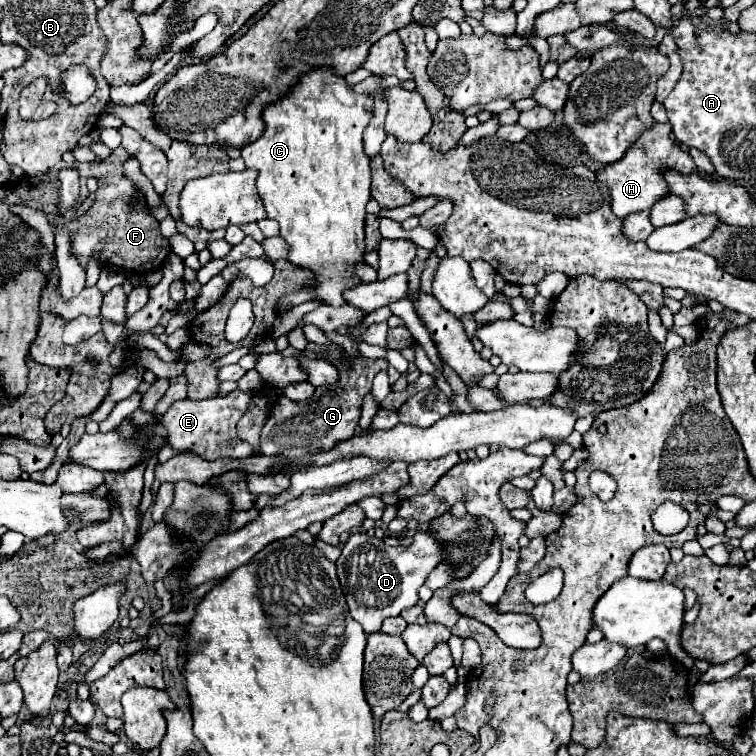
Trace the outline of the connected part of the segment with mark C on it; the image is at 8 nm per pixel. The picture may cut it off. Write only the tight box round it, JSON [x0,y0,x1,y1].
[241,67,373,305]

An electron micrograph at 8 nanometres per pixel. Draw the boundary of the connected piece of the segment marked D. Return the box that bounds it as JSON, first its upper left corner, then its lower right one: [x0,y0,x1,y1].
[337,533,441,633]

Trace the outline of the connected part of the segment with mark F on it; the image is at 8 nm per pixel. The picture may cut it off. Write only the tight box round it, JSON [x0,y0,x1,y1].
[49,147,171,273]

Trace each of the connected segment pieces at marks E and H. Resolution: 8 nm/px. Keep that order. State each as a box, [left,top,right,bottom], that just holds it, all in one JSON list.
[[161,389,255,461],[597,123,699,219]]

